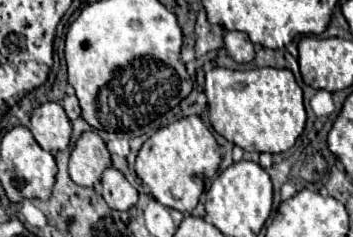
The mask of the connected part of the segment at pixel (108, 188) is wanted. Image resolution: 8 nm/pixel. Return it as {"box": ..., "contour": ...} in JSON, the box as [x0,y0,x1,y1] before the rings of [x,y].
{"box":[100,167,138,211],"contour":[[[108,167],[104,173],[102,173],[102,181],[100,181],[100,193],[104,197],[104,201],[116,209],[116,211],[128,211],[130,207],[136,205],[138,201],[138,191],[126,181],[126,177],[114,169],[114,167]]]}

